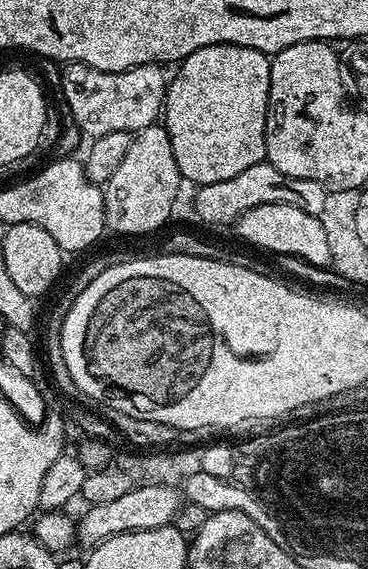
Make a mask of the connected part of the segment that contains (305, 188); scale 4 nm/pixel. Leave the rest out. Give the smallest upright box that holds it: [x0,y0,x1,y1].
[193,161,329,224]

